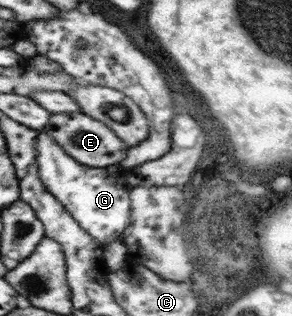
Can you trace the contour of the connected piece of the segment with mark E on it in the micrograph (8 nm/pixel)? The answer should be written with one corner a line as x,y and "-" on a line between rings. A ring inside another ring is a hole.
80,112
53,114
49,117
45,129
48,129
53,141
65,150
71,159
91,168
103,168
123,162
123,158
127,156
127,148
130,148
127,144
123,144
100,120
95,120

